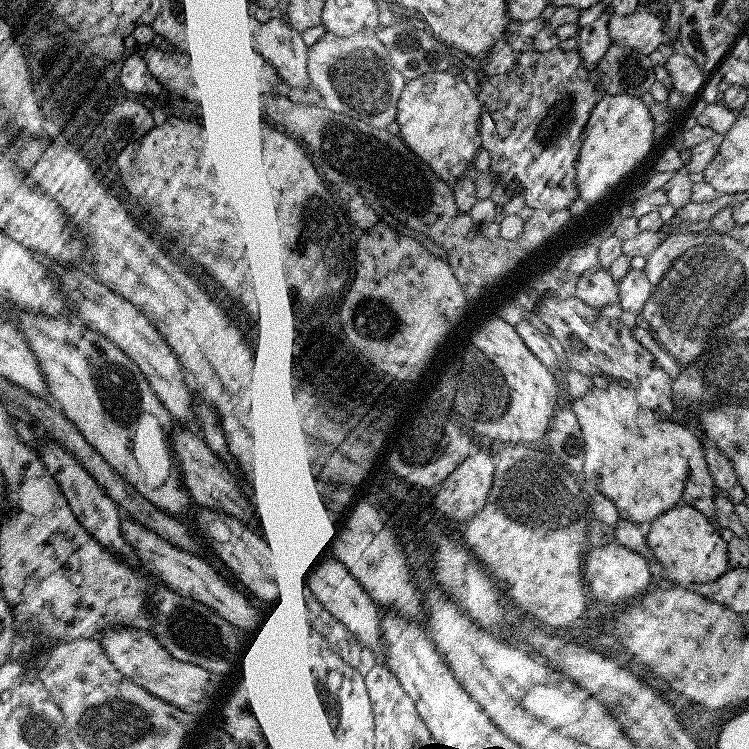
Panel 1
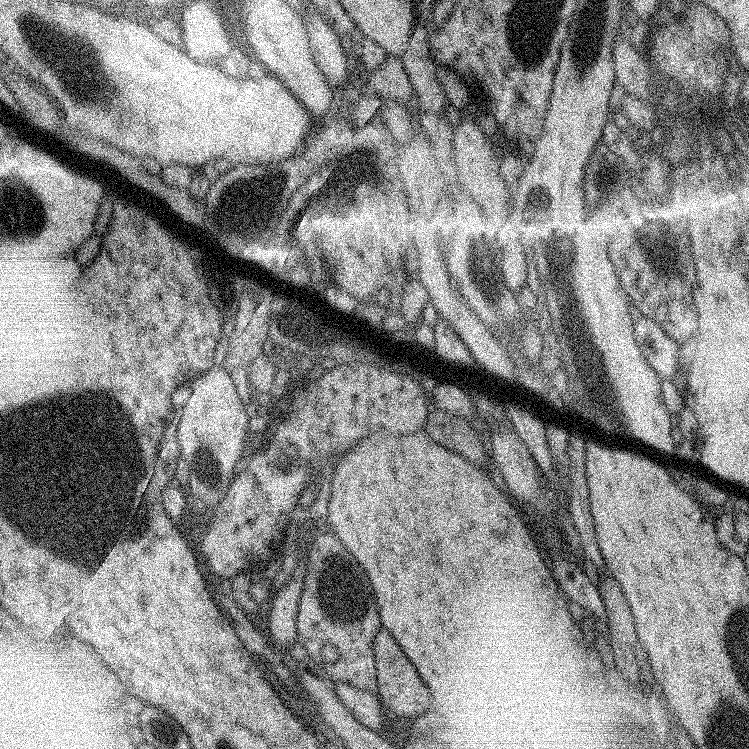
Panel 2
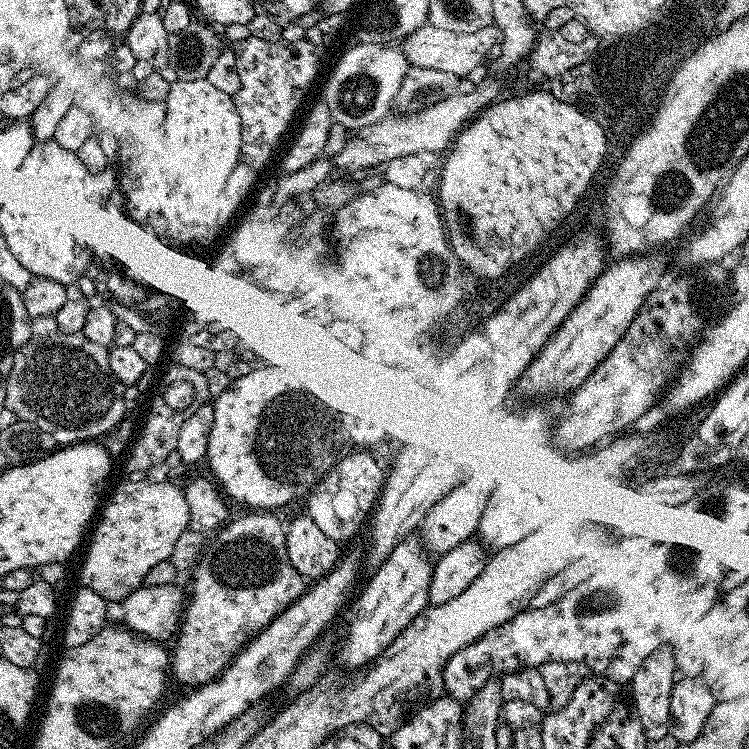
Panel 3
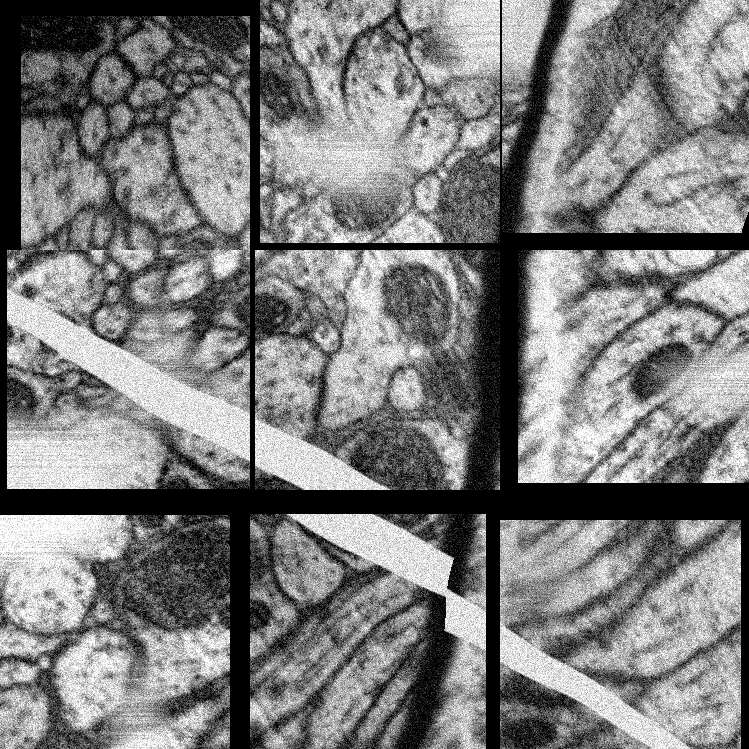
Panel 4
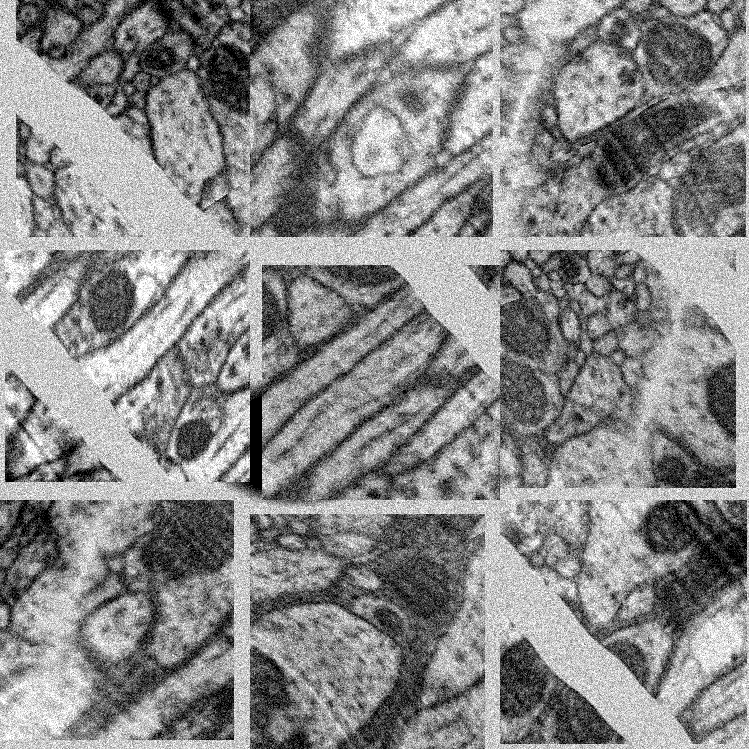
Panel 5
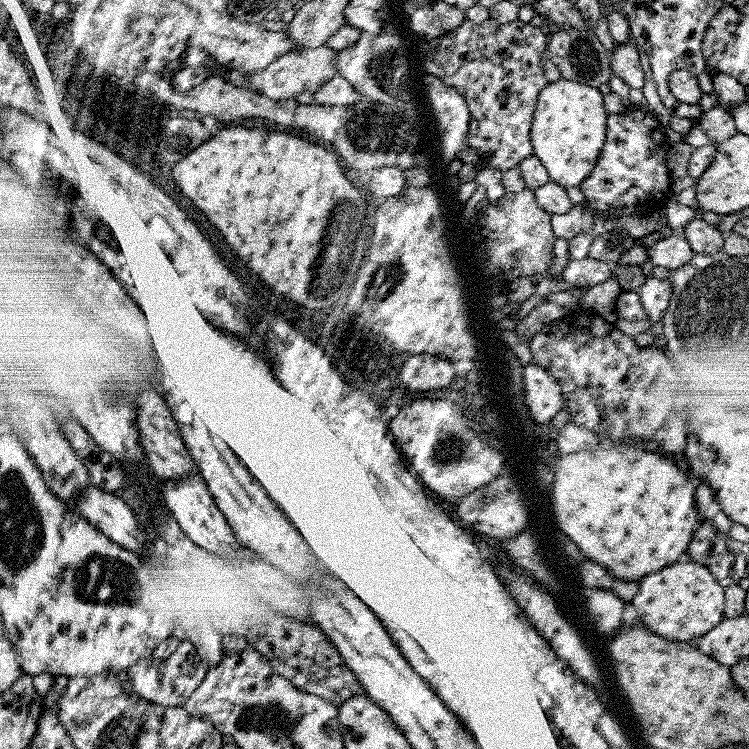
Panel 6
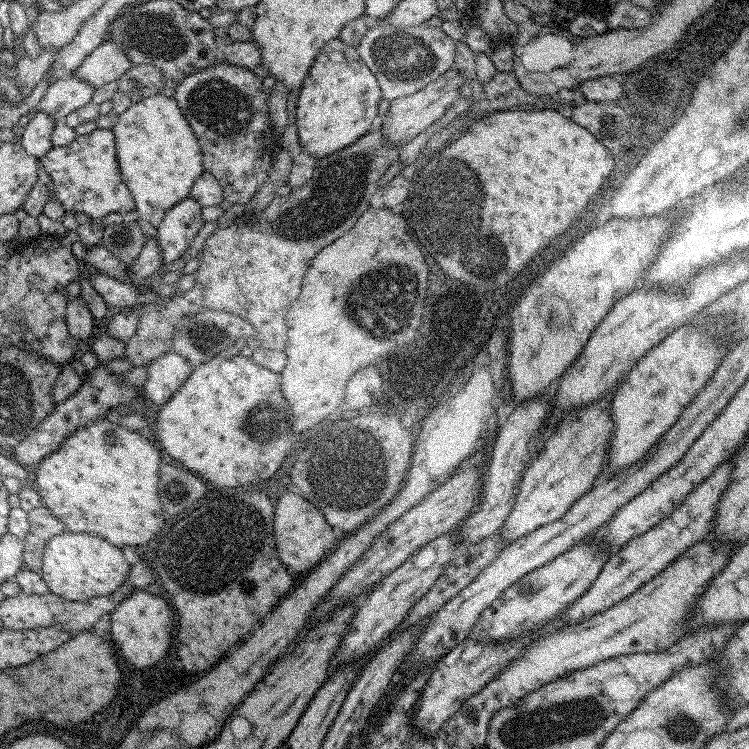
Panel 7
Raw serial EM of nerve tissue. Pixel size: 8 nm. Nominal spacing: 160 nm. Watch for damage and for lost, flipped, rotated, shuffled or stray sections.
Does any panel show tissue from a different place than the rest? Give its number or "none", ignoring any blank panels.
2

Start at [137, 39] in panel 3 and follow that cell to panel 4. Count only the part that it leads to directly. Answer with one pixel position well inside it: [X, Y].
[111, 79]

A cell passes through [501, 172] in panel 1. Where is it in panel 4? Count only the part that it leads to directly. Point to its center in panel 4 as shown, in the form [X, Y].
[269, 94]

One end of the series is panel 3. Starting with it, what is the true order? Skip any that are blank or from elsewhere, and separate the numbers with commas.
3, 6, 1, 5, 7, 4

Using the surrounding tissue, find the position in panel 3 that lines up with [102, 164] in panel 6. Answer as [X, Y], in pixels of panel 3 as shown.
[668, 121]

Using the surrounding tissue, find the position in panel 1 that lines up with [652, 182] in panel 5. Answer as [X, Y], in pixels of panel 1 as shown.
[388, 232]

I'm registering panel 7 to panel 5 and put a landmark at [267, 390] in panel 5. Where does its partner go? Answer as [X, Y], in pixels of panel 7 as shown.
[271, 617]

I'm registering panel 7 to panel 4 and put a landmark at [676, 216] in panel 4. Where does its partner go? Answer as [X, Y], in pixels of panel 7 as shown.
[685, 250]

